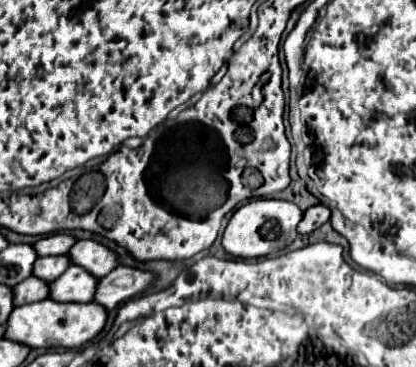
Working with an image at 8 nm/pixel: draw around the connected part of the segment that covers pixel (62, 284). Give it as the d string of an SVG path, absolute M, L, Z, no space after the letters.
M68 267L58 279L48 283L48 299L58 303L88 303L92 301L92 291L96 291L98 279L92 279L80 267Z

